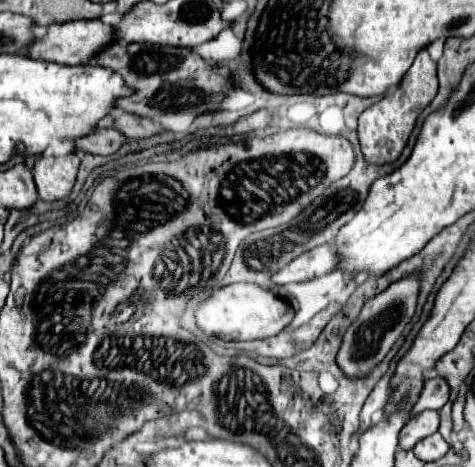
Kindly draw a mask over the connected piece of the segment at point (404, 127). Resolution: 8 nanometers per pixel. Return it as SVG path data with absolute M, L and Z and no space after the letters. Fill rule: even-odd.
M421 48L413 66L403 76L401 84L359 116L357 132L359 132L359 144L361 144L361 152L365 154L365 160L375 164L395 162L415 128L417 116L431 104L435 96L437 96L437 62L431 60L427 48Z

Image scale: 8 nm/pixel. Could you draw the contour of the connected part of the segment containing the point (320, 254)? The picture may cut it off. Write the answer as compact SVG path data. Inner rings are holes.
M323 244L291 260L287 266L283 266L283 270L277 270L271 276L271 282L283 286L289 282L305 282L305 280L321 278L329 274L335 268L335 264L337 264L337 258L335 258L331 244Z

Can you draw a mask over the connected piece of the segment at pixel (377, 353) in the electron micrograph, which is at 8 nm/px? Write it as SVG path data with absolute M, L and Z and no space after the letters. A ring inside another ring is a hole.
M415 272L415 274L399 278L397 282L391 282L383 292L379 292L377 296L373 296L371 300L367 300L363 304L359 316L347 328L341 348L337 352L337 366L341 368L341 372L347 378L351 378L351 380L367 378L375 370L375 366L379 366L383 362L387 352L393 348L393 344L403 334L405 326L415 316L419 290L421 290L421 274Z

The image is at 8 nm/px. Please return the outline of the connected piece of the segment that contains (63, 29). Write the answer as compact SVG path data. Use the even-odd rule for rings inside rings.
M75 20L63 24L49 24L47 32L39 38L33 38L31 44L21 48L21 56L29 56L33 60L47 60L57 64L87 64L95 50L103 48L103 44L113 42L113 28L101 24L99 20Z

